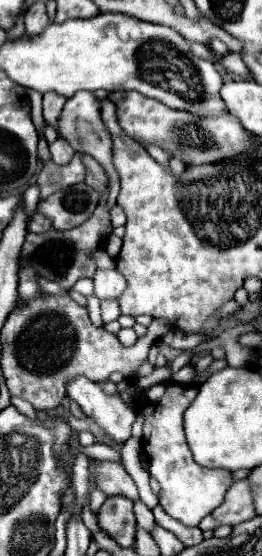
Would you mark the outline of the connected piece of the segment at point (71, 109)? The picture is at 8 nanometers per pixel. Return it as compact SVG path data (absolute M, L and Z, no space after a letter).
M85 90L77 92L73 98L67 100L67 104L61 112L59 134L69 140L73 150L89 154L91 158L95 158L105 168L105 172L109 176L109 200L115 202L117 194L119 194L119 174L117 174L117 170L113 166L113 160L111 160L111 136L109 136L109 130L105 128L105 124L101 120L99 110L101 110L101 104L99 104L99 100L95 98L93 92L85 92Z

